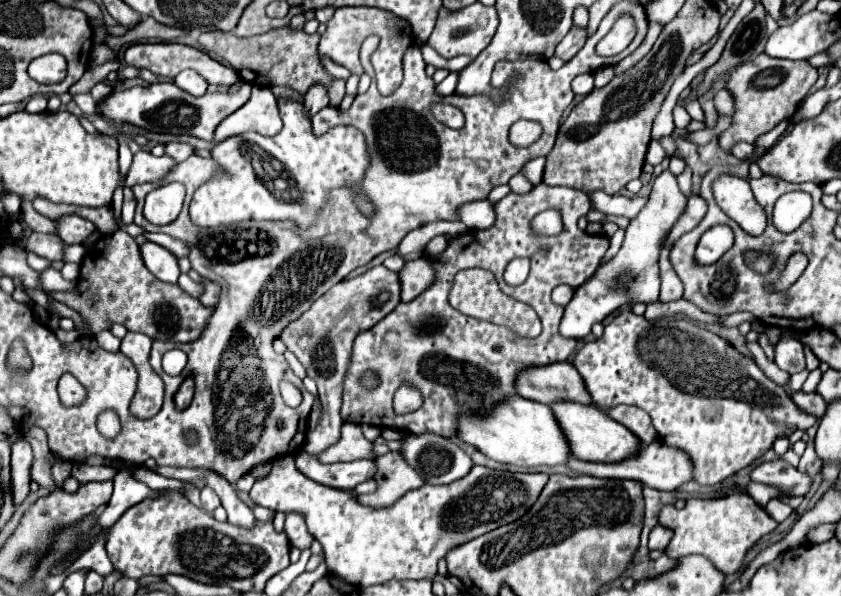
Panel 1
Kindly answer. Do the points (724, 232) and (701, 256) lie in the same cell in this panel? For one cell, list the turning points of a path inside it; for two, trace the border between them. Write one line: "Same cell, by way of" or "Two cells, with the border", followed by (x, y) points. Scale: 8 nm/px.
Same cell, by way of (713, 256)

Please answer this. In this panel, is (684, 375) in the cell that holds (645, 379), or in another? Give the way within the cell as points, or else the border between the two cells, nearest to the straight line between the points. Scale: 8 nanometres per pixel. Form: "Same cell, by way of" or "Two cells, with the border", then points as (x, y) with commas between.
Same cell, by way of (654, 374)

